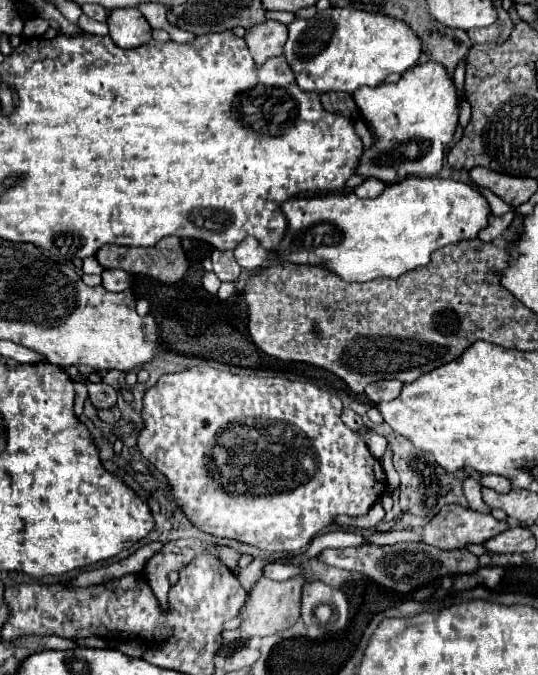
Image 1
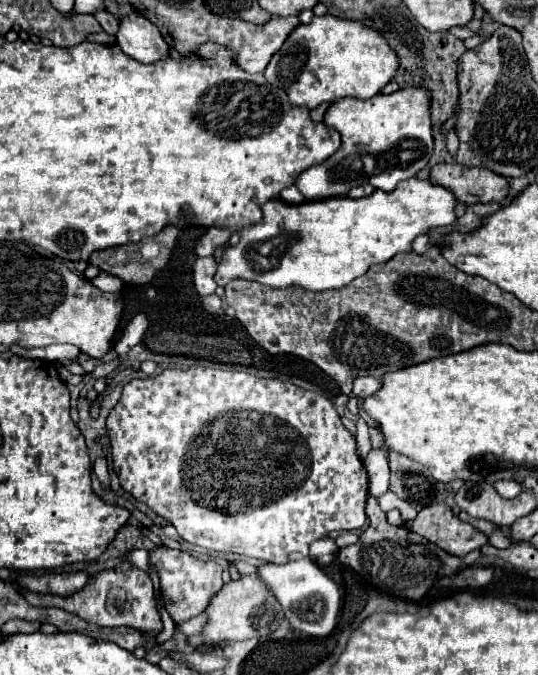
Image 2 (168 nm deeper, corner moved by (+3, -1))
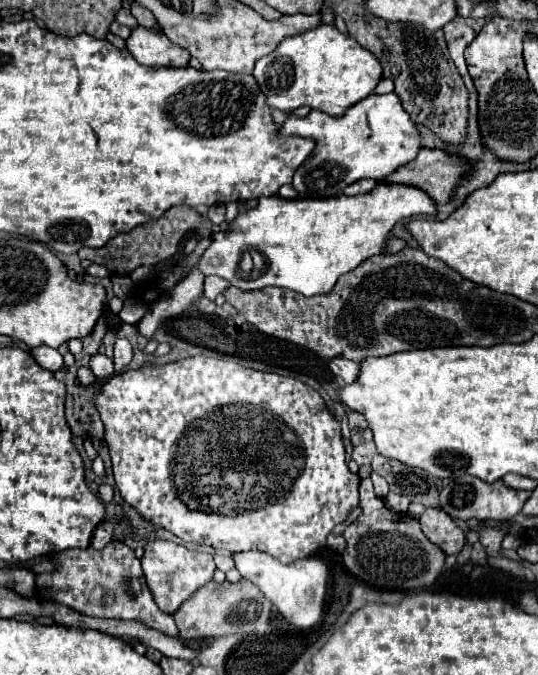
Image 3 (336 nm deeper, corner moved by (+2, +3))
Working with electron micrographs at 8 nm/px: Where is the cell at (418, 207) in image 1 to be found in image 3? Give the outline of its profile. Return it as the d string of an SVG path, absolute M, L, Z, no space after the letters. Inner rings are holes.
M379 183L373 191L355 197L261 197L257 207L237 215L229 229L211 235L211 245L199 259L199 271L205 277L217 275L243 291L275 285L305 297L323 295L341 275L381 253L393 225L413 215L435 215L435 203L425 191L407 185Z

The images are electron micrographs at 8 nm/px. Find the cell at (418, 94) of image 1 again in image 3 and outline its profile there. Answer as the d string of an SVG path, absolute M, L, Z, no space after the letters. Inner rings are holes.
M373 93L349 107L343 117L331 117L323 111L311 111L305 117L289 117L277 133L281 137L311 137L315 141L313 153L293 175L293 189L301 197L311 199L341 195L347 185L359 179L385 179L397 167L413 161L421 149L419 131L395 93Z

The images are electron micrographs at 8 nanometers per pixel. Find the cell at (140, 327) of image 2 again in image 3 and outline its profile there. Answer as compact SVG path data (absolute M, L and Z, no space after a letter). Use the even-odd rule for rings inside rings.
M115 343L115 353L113 353L113 363L115 363L115 373L121 373L129 361L133 359L133 349L131 343Z

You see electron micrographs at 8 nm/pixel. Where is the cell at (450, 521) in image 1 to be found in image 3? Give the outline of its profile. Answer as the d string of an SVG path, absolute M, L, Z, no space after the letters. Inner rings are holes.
M429 507L419 517L419 523L425 537L435 543L445 555L457 555L463 549L465 533L449 515L445 515L445 511Z

